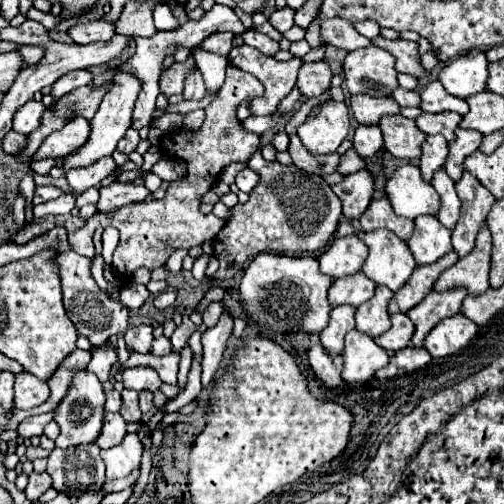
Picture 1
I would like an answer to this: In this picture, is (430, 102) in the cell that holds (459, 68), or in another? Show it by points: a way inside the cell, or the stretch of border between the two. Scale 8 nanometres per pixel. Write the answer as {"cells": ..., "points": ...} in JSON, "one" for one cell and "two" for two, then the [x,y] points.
{"cells":"two","points":[[438,80],[440,80],[440,83],[444,85],[444,89],[447,89],[450,95],[453,95],[454,97],[461,97],[462,99],[466,100]]}

